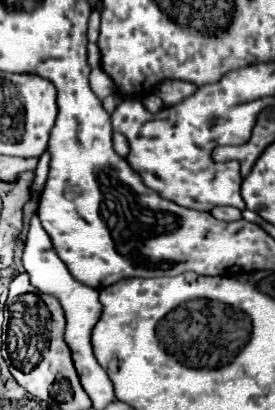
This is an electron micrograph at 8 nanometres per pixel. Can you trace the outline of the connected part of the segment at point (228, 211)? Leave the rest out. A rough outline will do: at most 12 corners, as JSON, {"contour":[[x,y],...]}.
{"contour":[[217,206],[211,214],[217,220],[239,220],[235,206]]}

